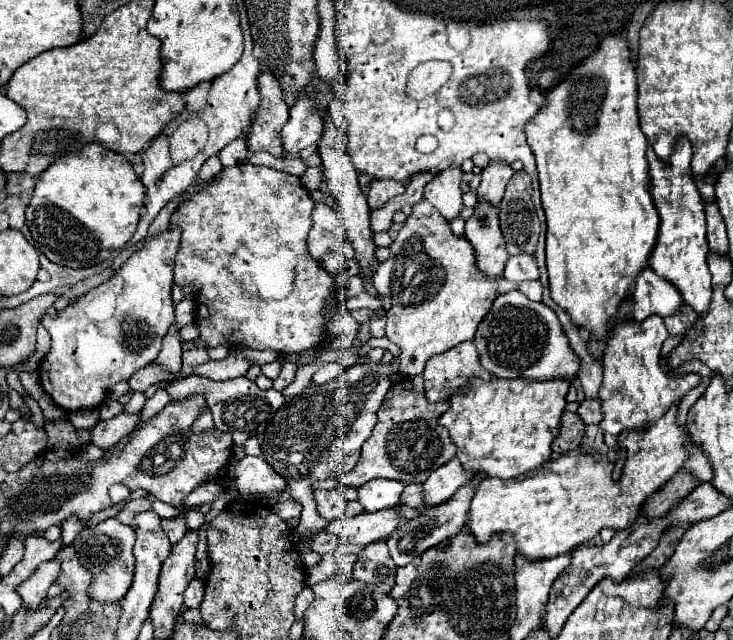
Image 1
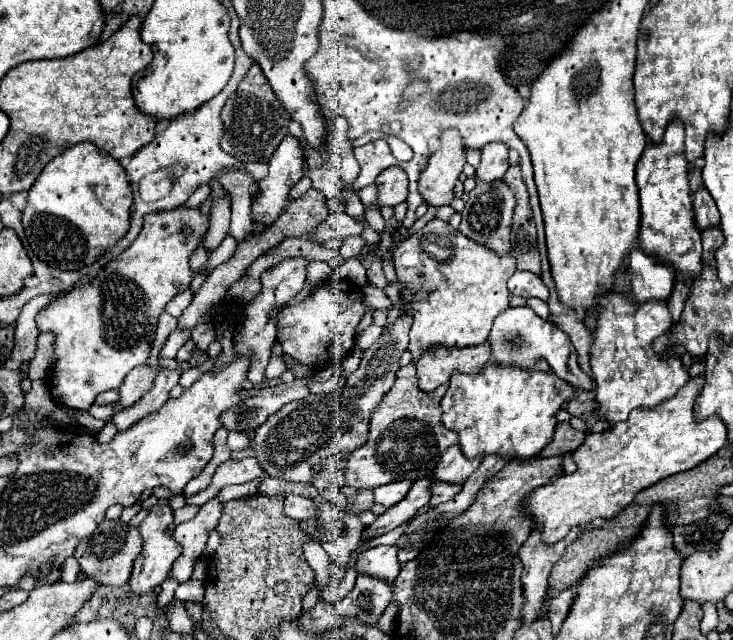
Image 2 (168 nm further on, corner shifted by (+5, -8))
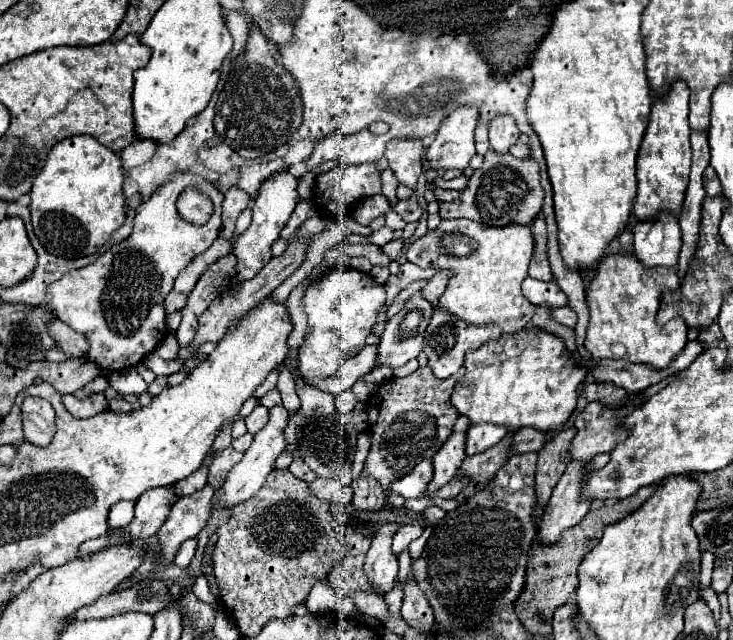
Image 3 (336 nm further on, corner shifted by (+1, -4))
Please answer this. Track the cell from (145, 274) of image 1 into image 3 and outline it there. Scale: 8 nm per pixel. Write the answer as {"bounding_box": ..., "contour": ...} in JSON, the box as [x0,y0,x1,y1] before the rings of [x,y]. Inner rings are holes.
{"bounding_box":[44,171,224,371],"contour":[[[180,171],[160,185],[148,201],[138,205],[134,231],[128,239],[112,245],[92,265],[68,271],[60,281],[48,287],[44,305],[50,307],[60,321],[86,335],[90,341],[88,359],[102,371],[120,371],[138,365],[164,339],[164,299],[172,291],[180,269],[218,237],[222,201],[224,195],[216,183]],[[186,187],[198,187],[214,201],[214,213],[204,225],[184,221],[176,209],[176,199]]]}

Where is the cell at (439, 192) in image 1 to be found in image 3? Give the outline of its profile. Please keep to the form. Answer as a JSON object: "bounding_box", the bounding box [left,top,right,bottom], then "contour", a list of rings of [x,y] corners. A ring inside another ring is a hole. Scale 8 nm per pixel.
{"bounding_box":[428,105,478,171],"contour":[[[462,105],[454,109],[440,125],[436,139],[428,147],[428,161],[436,171],[448,171],[454,167],[468,167],[474,157],[474,127],[478,121],[478,109]]]}

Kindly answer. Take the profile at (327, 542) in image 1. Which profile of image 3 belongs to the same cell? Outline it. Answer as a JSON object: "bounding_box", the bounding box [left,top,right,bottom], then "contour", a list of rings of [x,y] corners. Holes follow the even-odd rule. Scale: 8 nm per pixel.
{"bounding_box":[288,457,316,483],"contour":[[[296,457],[296,459],[292,461],[292,465],[288,467],[288,471],[292,471],[296,477],[302,477],[302,479],[308,481],[308,483],[316,479],[316,473],[314,473],[314,471],[312,471],[300,457]]]}

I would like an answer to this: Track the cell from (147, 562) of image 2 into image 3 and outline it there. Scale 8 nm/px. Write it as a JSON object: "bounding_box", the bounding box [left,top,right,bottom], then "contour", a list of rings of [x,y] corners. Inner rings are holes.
{"bounding_box":[158,485,214,561],"contour":[[[204,485],[200,491],[180,497],[174,503],[168,519],[158,531],[162,561],[172,561],[180,543],[190,537],[196,537],[204,529],[206,521],[210,519],[212,497],[214,497],[214,487]]]}

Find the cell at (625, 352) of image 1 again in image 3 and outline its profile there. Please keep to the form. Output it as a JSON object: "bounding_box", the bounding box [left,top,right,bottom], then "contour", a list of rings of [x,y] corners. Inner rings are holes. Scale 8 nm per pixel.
{"bounding_box":[586,253,688,369],"contour":[[[616,253],[600,259],[594,279],[586,289],[586,301],[590,307],[590,323],[586,335],[586,349],[596,361],[616,359],[614,345],[624,347],[622,359],[632,363],[646,363],[656,369],[668,367],[668,363],[684,349],[688,341],[688,325],[682,317],[674,317],[666,325],[656,323],[662,291],[678,287],[676,269],[644,267],[634,253]]]}

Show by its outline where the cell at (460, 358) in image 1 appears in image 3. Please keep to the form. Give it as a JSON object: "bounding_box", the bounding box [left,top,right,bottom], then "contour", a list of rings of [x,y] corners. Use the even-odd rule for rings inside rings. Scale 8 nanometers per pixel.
{"bounding_box":[424,307,502,379],"contour":[[[434,307],[434,315],[432,315],[432,319],[426,327],[426,333],[424,333],[424,353],[430,359],[430,367],[432,367],[434,375],[438,379],[448,379],[450,375],[454,375],[462,367],[466,351],[478,349],[480,345],[484,345],[484,341],[500,337],[502,335],[500,331],[502,329],[498,325],[478,327],[478,325],[472,325],[468,321],[462,321],[460,317],[452,315],[450,311],[446,311],[442,307]]]}

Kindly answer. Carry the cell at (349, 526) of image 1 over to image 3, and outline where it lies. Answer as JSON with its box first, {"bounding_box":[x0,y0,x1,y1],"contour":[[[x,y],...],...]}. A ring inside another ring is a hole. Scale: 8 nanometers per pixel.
{"bounding_box":[428,415,470,493],"contour":[[[460,415],[458,421],[452,427],[452,433],[450,433],[448,441],[434,455],[434,479],[432,479],[432,485],[428,485],[428,493],[446,485],[458,473],[462,461],[466,459],[464,441],[466,441],[466,429],[468,427],[470,427],[468,417]]]}

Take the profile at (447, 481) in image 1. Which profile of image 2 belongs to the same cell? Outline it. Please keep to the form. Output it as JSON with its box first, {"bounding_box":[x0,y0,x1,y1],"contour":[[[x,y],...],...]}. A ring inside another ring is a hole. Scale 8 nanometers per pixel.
{"bounding_box":[434,445,480,485],"contour":[[[452,445],[452,449],[444,451],[444,457],[440,459],[440,465],[434,469],[434,479],[444,483],[462,485],[476,469],[480,461],[468,461],[458,445]]]}

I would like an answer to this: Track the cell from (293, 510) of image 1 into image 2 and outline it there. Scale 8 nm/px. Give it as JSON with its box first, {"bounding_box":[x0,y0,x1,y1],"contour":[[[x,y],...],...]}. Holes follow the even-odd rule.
{"bounding_box":[284,495,316,521],"contour":[[[288,495],[284,499],[284,515],[296,521],[304,521],[316,515],[316,507],[310,499],[300,497],[300,495]]]}

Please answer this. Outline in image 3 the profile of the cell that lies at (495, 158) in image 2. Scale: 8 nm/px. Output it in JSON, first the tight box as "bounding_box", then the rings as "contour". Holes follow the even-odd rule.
{"bounding_box":[490,117,520,153],"contour":[[[496,117],[490,123],[490,147],[496,149],[496,153],[506,153],[510,145],[514,145],[520,137],[520,131],[516,127],[514,117]]]}

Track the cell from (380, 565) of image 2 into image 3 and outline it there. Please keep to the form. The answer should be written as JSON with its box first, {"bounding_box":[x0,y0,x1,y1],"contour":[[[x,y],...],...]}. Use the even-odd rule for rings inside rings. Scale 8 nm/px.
{"bounding_box":[392,525,422,555],"contour":[[[402,525],[396,535],[394,535],[394,543],[392,543],[392,551],[394,555],[400,555],[402,549],[406,549],[410,545],[410,541],[418,539],[422,535],[422,527],[420,525]]]}

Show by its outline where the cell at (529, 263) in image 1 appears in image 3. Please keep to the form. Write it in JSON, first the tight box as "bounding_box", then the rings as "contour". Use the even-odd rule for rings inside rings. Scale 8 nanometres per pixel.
{"bounding_box":[522,277,568,309],"contour":[[[528,277],[522,285],[522,291],[524,291],[524,297],[528,297],[528,301],[532,301],[538,307],[556,309],[556,307],[568,305],[568,297],[554,281],[544,283],[544,281],[536,281],[536,279]]]}

